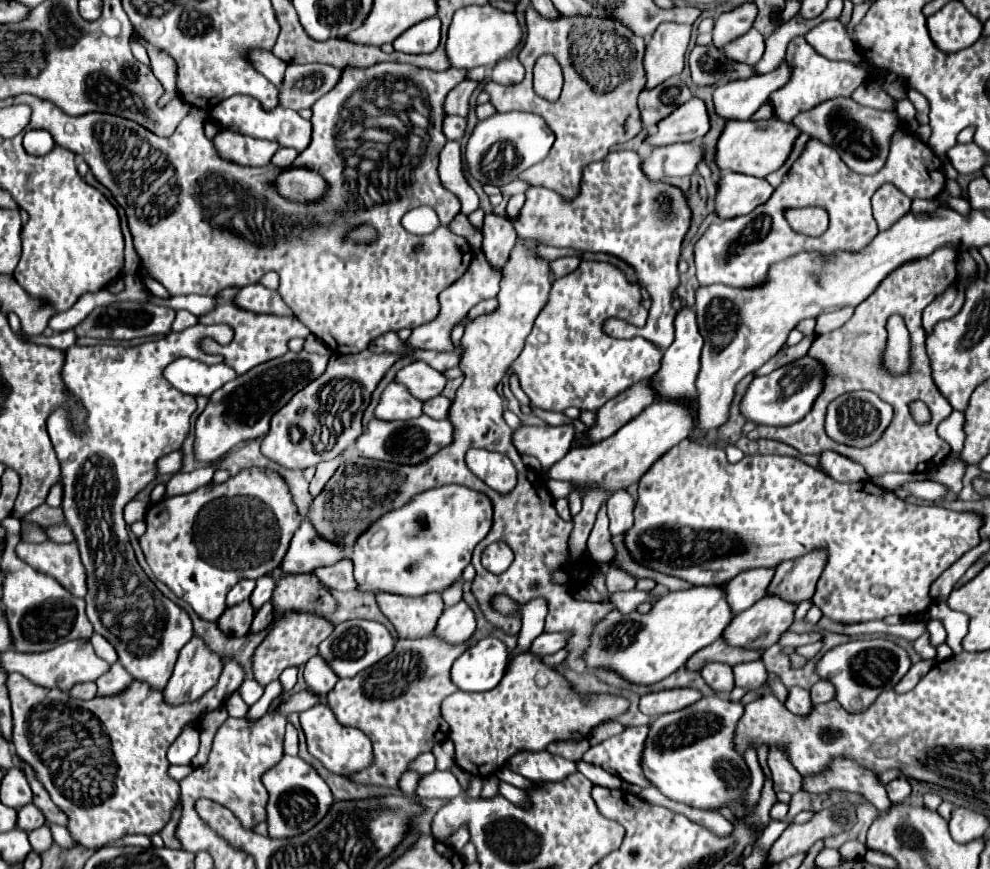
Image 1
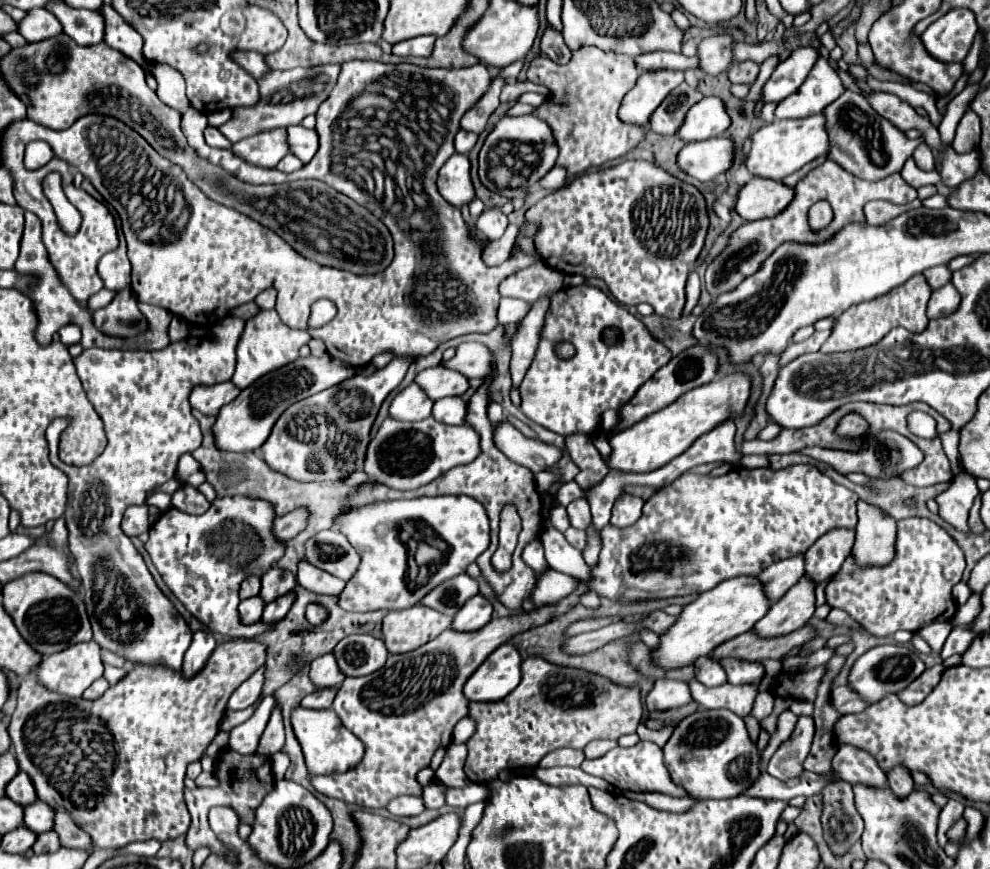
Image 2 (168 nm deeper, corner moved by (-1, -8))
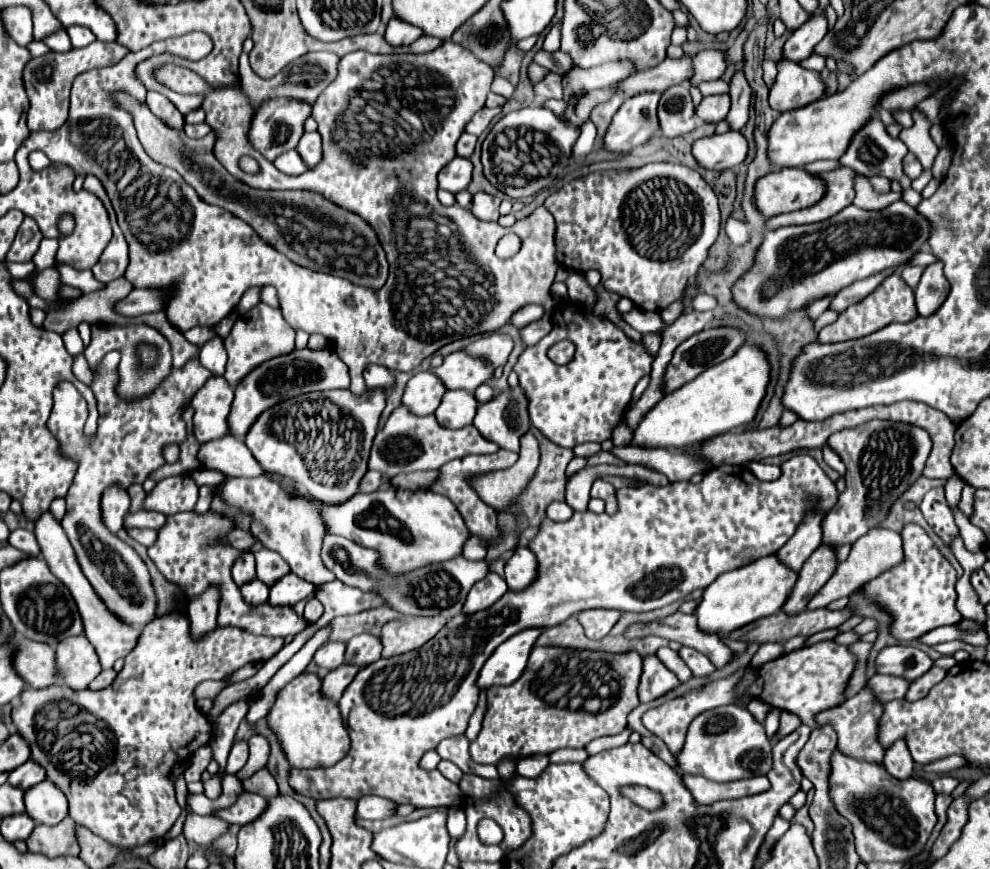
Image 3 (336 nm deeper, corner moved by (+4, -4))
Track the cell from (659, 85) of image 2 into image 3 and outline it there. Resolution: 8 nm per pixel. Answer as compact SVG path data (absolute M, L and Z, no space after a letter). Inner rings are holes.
M643 93L641 97L631 97L627 99L619 111L615 113L609 129L605 131L603 137L603 149L611 153L629 153L635 147L647 143L655 131L659 131L659 119L657 119L657 103L659 103L659 93Z

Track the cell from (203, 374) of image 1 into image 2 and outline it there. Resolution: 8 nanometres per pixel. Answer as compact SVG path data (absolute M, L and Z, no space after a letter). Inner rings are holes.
M224 381L218 385L196 385L190 393L190 405L206 415L216 415L218 409L232 399L236 399L240 389L232 381Z

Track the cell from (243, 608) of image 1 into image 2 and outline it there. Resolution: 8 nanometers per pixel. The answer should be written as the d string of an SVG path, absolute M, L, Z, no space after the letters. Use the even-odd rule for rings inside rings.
M250 597L250 599L242 601L240 607L238 607L238 611L242 615L242 623L244 625L252 625L252 623L260 621L262 609L264 609L264 603L262 603L260 597Z

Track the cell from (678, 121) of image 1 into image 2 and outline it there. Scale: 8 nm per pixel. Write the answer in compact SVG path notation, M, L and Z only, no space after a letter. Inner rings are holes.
M704 97L686 115L678 137L686 143L720 137L730 127L730 117L718 97Z

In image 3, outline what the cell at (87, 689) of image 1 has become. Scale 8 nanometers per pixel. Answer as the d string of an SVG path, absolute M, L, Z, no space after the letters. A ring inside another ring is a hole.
M105 669L105 671L101 671L99 675L97 675L97 679L95 681L91 681L91 689L105 689L105 687L109 687L111 683L113 683L113 679L117 677L117 673L115 673L115 669Z

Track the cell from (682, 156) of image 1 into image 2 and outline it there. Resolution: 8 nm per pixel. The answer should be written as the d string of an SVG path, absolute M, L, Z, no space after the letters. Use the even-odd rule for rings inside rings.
M714 137L708 141L688 143L678 153L676 163L686 175L698 181L710 181L730 167L732 151L734 151L734 145L730 139Z

